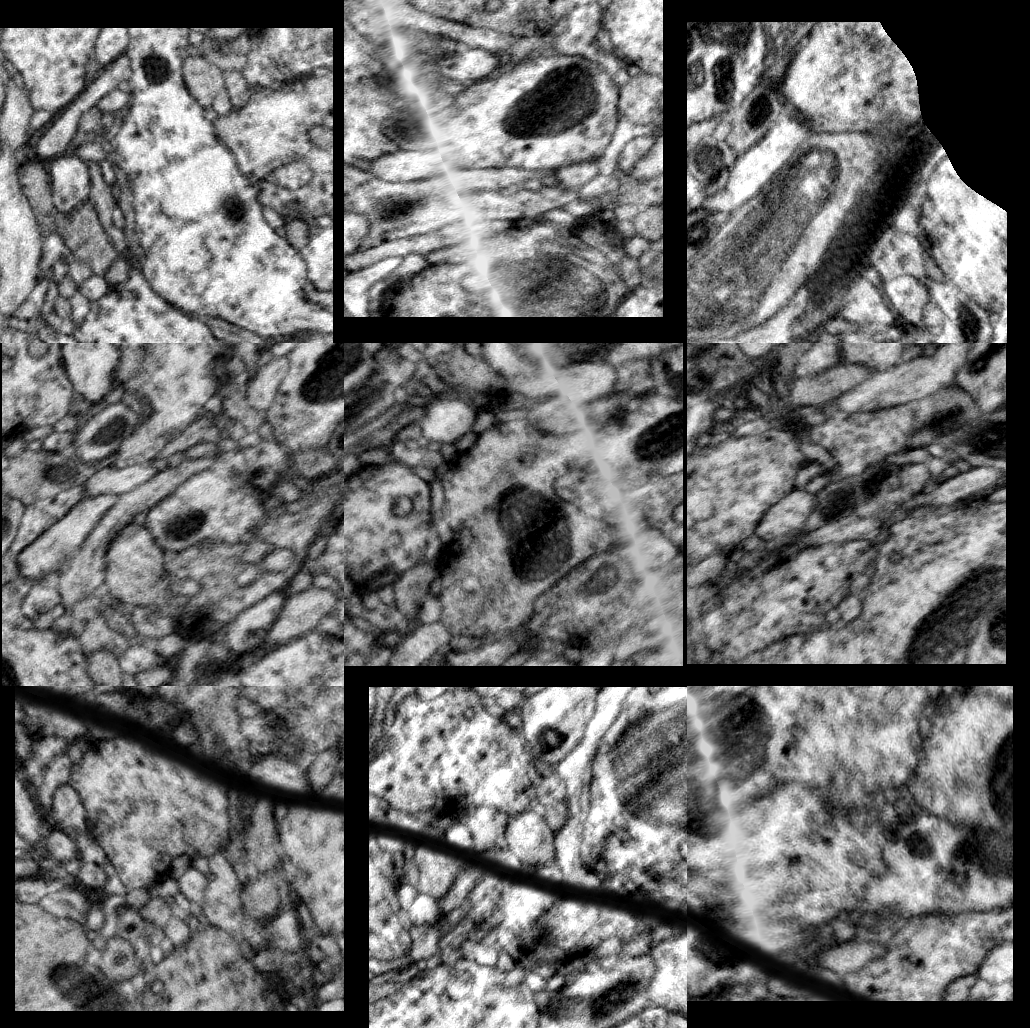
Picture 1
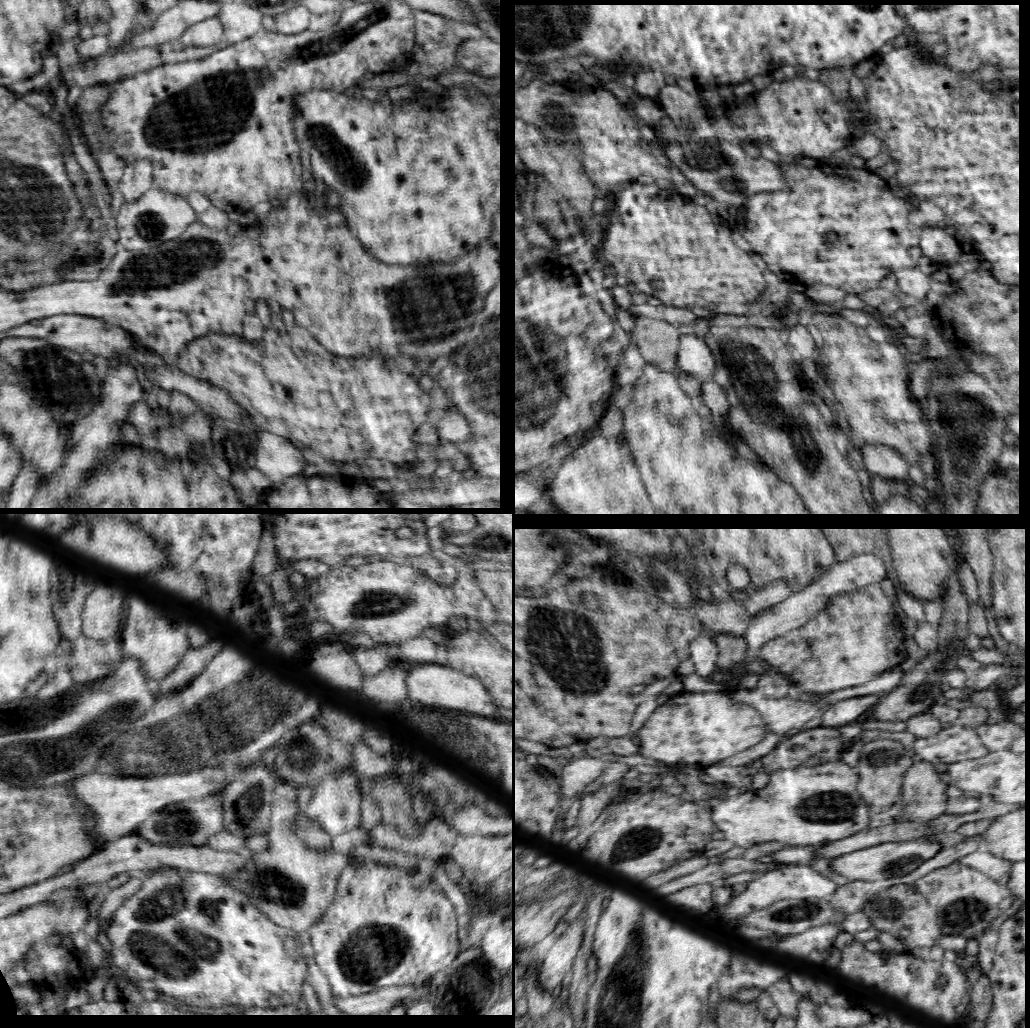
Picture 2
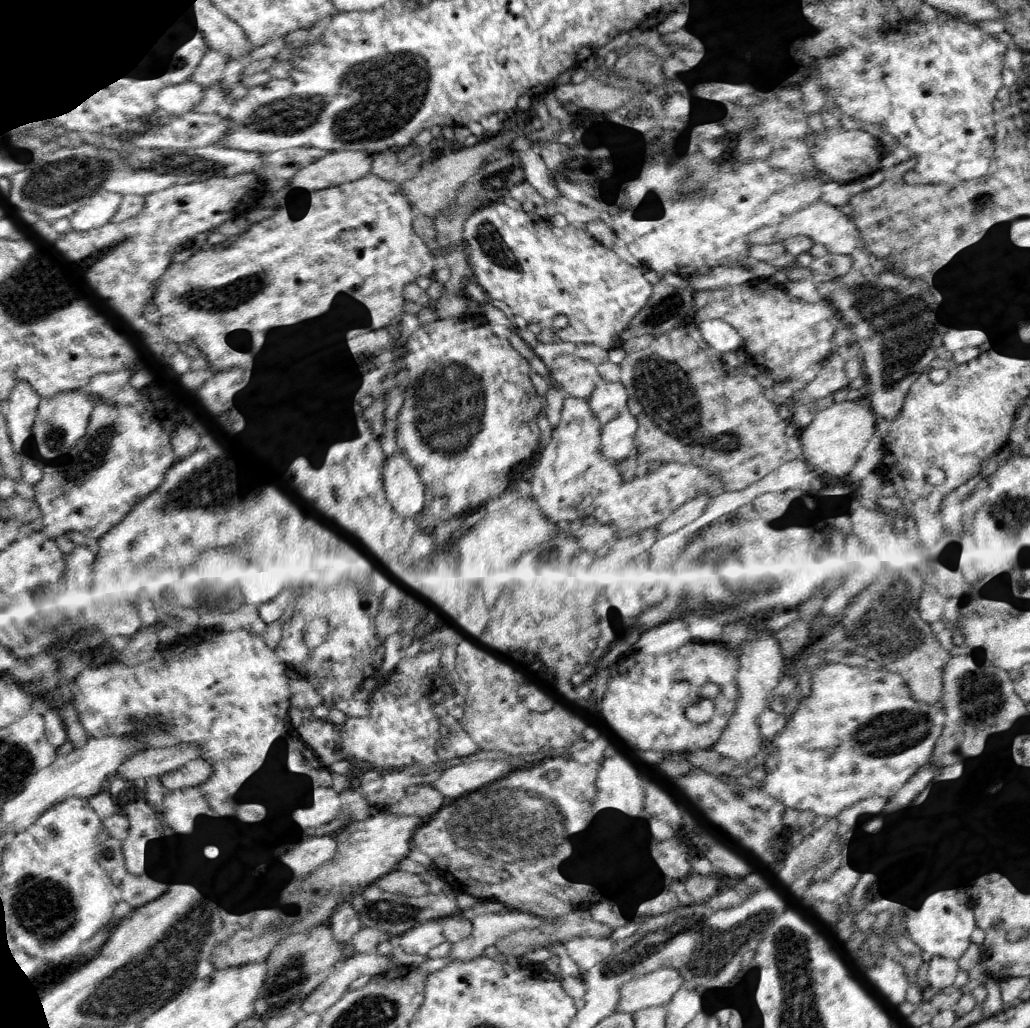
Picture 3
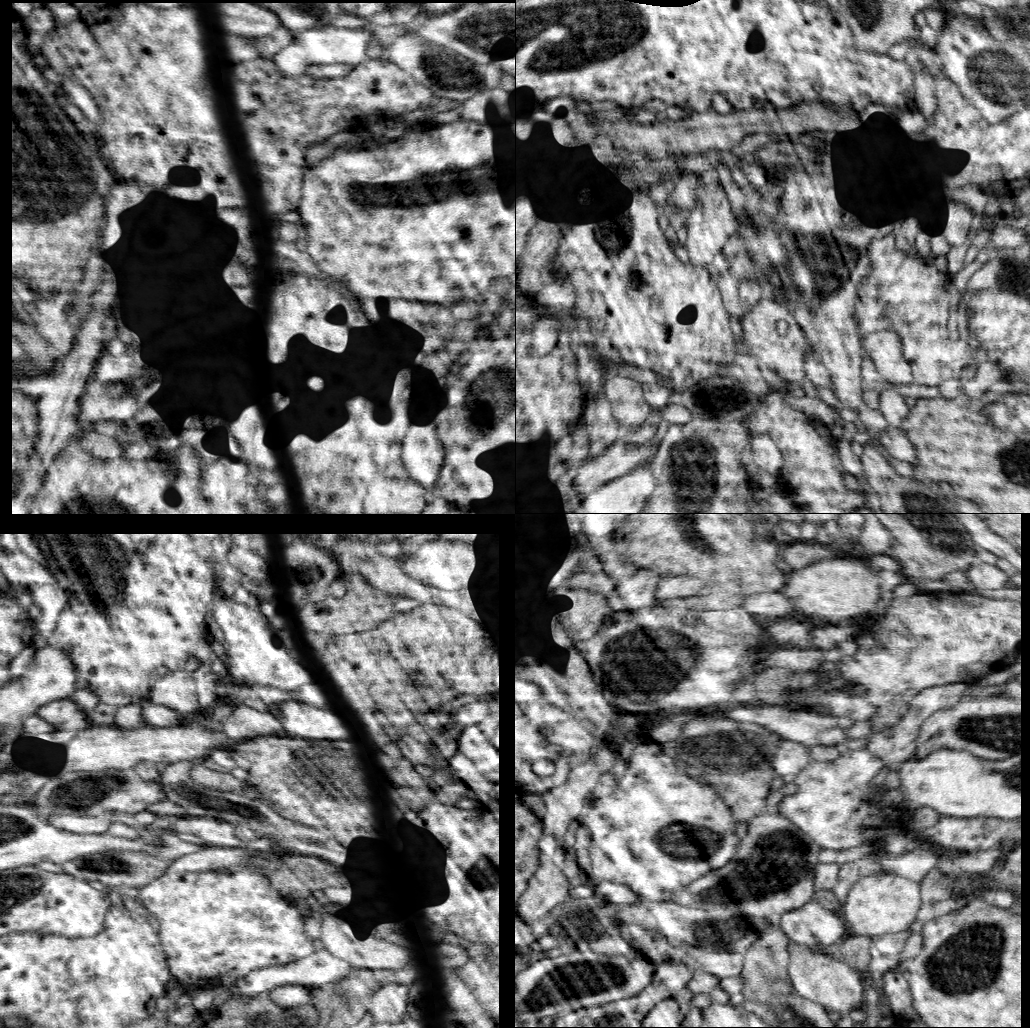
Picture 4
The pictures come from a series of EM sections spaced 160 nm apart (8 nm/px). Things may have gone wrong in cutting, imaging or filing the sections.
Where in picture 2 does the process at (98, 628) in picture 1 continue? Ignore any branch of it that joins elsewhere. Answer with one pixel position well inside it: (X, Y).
(952, 745)

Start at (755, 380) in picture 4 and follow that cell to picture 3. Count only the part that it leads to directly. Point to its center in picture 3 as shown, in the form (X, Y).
(723, 277)

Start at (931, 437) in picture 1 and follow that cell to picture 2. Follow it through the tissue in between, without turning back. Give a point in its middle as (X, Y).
(57, 375)

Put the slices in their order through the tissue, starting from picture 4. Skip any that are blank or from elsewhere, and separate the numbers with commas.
4, 3, 2, 1

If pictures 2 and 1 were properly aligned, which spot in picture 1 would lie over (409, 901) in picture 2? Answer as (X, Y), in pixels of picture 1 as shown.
(534, 148)

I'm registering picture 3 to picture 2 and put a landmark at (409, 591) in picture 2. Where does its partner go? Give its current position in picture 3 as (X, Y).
(416, 698)

